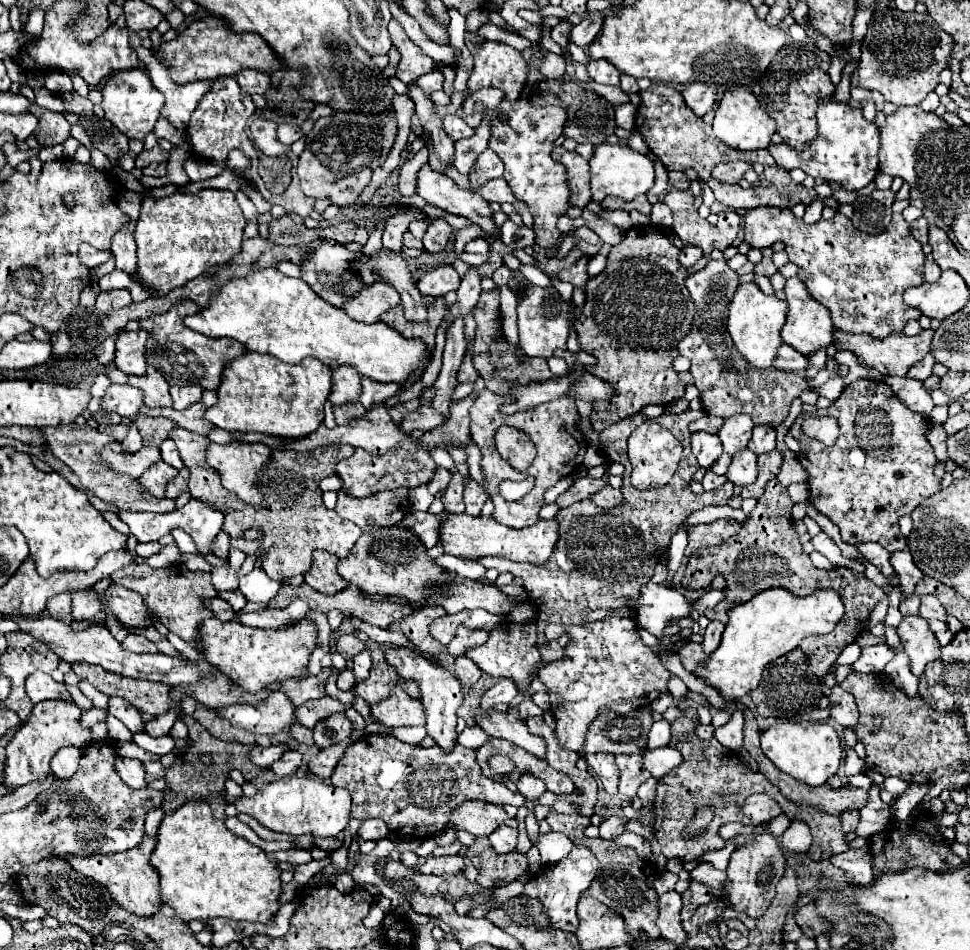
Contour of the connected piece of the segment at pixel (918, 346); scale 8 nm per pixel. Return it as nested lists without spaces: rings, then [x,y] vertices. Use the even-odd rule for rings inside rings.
[[[932,328],[922,330],[916,336],[906,336],[902,332],[892,332],[892,334],[888,334],[882,340],[876,340],[876,338],[868,336],[868,334],[852,336],[852,334],[846,334],[842,330],[834,332],[834,344],[836,344],[838,350],[852,350],[860,358],[862,364],[872,366],[872,368],[880,370],[886,376],[906,376],[910,366],[916,364],[918,360],[922,360],[932,350],[932,338],[934,338],[934,330]]]

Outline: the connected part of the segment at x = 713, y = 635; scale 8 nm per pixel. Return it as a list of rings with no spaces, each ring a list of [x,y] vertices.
[[[710,622],[708,624],[708,628],[704,632],[704,640],[702,640],[702,648],[704,648],[706,656],[710,656],[718,648],[718,644],[722,640],[722,632],[724,632],[724,626],[720,622]]]

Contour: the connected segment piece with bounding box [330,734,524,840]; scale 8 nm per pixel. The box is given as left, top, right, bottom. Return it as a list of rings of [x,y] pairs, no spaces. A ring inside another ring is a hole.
[[[368,734],[350,744],[334,768],[330,782],[350,790],[352,818],[382,818],[390,832],[416,840],[444,832],[450,826],[452,812],[466,800],[524,806],[524,796],[520,792],[510,792],[502,782],[482,776],[474,748],[460,744],[456,744],[452,752],[438,746],[420,748],[404,744],[390,734]]]

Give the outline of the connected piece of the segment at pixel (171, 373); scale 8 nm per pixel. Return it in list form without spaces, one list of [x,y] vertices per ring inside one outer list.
[[[184,300],[170,308],[170,312],[152,316],[148,320],[140,322],[140,328],[150,332],[150,338],[146,342],[146,354],[148,364],[158,368],[166,382],[170,386],[182,386],[182,384],[198,384],[204,390],[216,390],[220,386],[222,370],[234,360],[246,354],[248,350],[238,344],[236,340],[218,340],[218,338],[206,338],[188,326],[184,326],[184,314],[196,314],[200,312],[200,306],[192,300]]]

